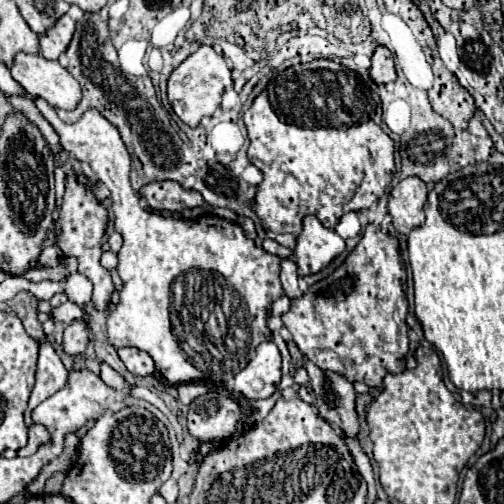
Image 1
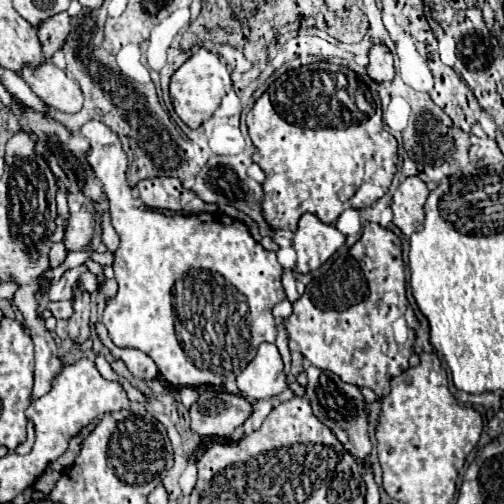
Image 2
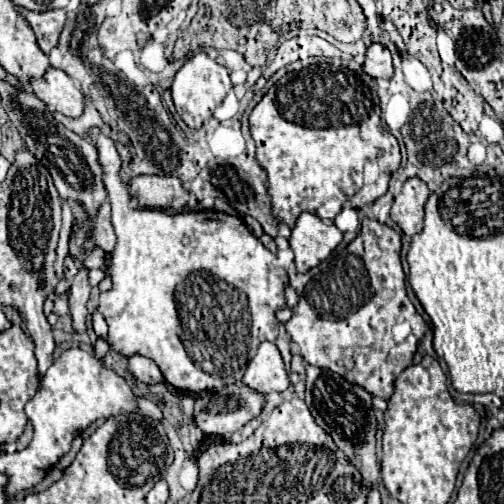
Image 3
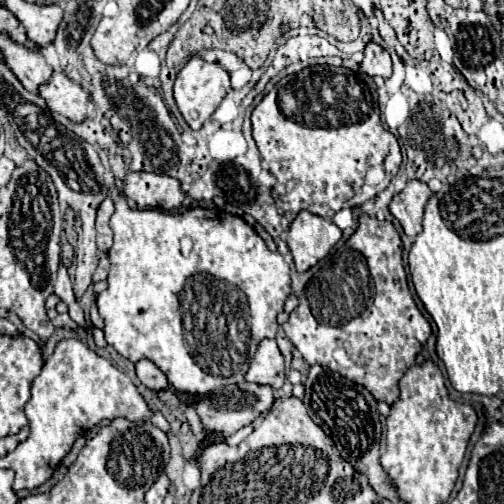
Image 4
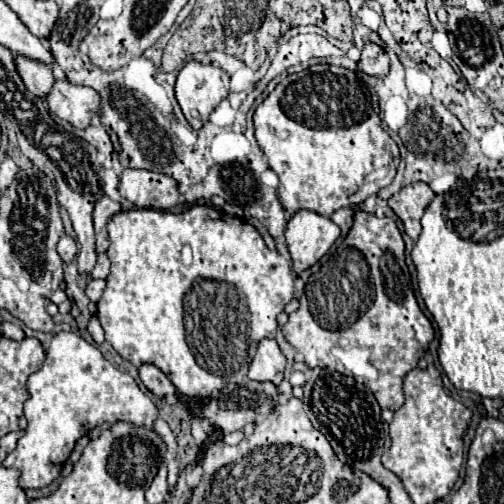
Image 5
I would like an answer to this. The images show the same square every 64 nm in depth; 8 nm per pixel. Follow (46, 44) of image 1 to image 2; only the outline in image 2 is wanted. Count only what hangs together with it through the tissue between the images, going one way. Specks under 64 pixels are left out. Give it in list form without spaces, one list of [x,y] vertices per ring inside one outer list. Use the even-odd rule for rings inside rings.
[[[58,12],[56,16],[50,16],[48,20],[42,20],[38,26],[34,26],[34,30],[42,44],[44,58],[50,58],[56,50],[62,48],[70,32],[70,16],[66,12]]]

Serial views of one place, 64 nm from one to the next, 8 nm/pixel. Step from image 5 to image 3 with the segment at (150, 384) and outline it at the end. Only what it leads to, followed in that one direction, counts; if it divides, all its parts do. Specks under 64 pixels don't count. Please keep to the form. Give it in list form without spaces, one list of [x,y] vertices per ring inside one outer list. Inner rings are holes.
[[[138,354],[130,358],[130,372],[134,374],[134,378],[138,382],[144,382],[144,384],[164,382],[164,376],[162,376],[160,368],[150,358],[144,358],[144,356],[138,356]]]

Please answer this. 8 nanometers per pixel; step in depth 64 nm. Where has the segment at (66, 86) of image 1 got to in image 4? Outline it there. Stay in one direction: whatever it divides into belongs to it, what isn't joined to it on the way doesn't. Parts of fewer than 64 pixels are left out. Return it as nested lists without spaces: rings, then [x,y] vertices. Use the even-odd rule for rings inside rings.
[[[54,72],[50,82],[40,86],[40,96],[52,112],[70,118],[72,122],[86,120],[86,104],[90,104],[90,96],[80,84],[68,80],[62,72]]]

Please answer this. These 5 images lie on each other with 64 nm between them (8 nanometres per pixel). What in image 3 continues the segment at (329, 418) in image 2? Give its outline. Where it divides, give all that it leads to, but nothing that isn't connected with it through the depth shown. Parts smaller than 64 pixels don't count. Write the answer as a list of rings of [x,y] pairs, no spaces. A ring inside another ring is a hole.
[[[318,366],[306,368],[306,404],[316,420],[318,426],[322,426],[336,446],[348,456],[348,460],[358,468],[362,478],[368,482],[368,486],[378,486],[380,480],[380,466],[376,462],[376,430],[378,422],[372,410],[372,396],[356,386],[346,382],[340,374],[322,370]]]

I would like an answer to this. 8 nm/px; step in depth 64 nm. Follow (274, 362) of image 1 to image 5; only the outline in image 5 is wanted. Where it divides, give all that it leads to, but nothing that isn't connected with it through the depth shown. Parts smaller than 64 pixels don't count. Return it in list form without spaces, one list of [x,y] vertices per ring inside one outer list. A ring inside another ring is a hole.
[[[264,338],[258,344],[258,352],[256,352],[254,360],[250,362],[248,376],[252,380],[258,380],[258,382],[268,380],[268,382],[280,384],[284,378],[284,368],[286,368],[286,356],[278,348],[276,340]]]

